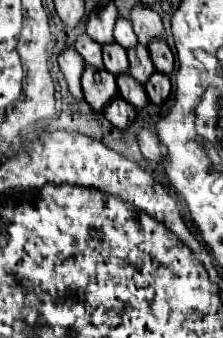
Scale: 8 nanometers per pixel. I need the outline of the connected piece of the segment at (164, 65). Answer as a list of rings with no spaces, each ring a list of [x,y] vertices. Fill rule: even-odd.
[[[165,39],[155,41],[153,45],[149,45],[149,53],[151,53],[151,59],[153,59],[155,71],[159,71],[163,75],[171,75],[171,71],[173,71],[173,53],[167,47]]]

